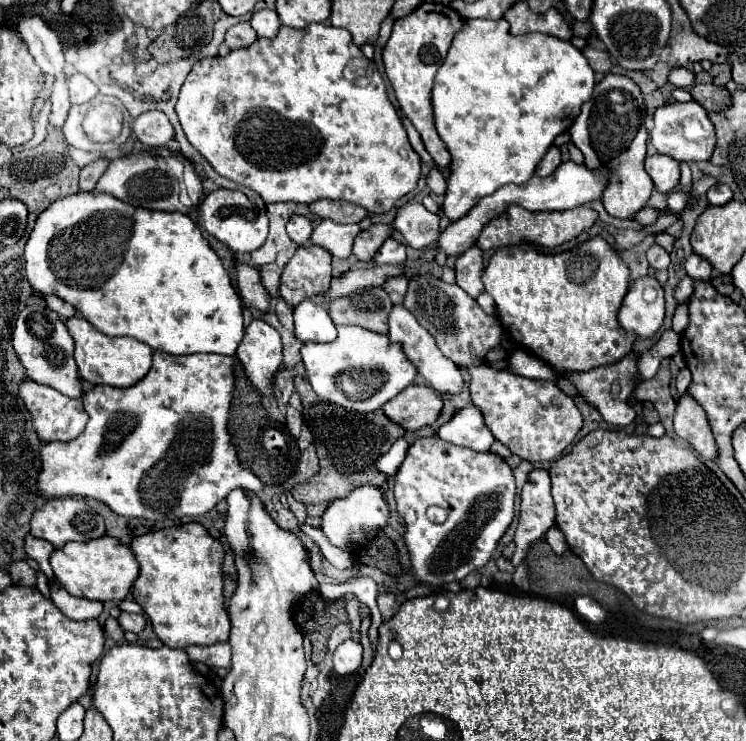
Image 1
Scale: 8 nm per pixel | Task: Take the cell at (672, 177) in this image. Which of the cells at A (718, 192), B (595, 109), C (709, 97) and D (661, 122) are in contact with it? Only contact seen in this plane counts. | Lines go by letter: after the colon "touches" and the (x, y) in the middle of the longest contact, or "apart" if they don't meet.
A: apart
B: touches (647, 171)
C: apart
D: touches (665, 154)

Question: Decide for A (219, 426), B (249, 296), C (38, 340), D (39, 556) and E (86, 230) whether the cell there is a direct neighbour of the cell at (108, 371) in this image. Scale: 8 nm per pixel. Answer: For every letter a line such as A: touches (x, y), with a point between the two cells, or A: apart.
A: touches (132, 384)
B: apart
C: touches (74, 349)
D: apart
E: touches (113, 337)

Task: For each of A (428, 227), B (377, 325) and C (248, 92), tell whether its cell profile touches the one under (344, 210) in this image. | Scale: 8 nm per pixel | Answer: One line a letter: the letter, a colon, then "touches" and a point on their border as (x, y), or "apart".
A: apart
B: apart
C: touches (343, 200)

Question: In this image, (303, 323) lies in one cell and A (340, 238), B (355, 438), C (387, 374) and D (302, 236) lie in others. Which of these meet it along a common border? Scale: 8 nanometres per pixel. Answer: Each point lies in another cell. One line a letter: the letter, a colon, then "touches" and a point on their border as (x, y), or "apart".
A: apart
B: apart
C: touches (324, 342)
D: apart

